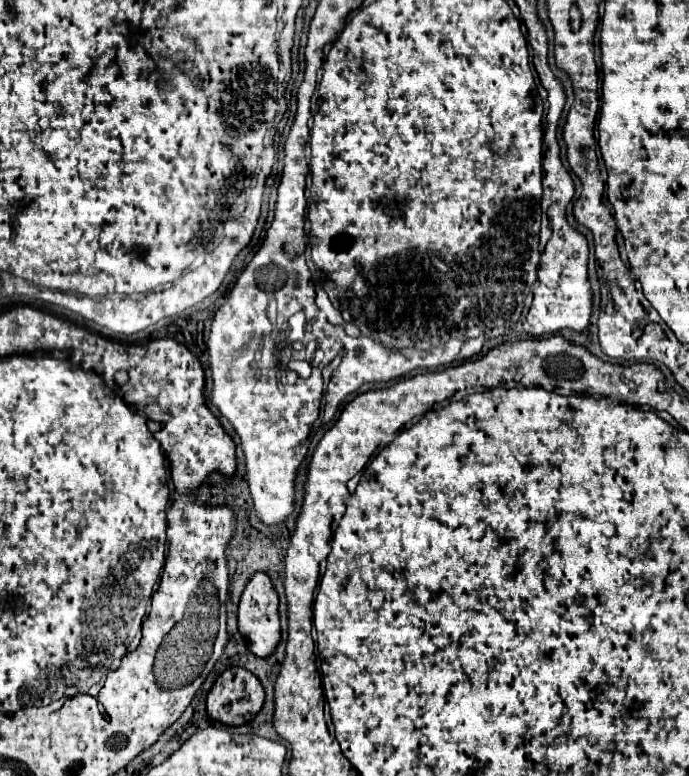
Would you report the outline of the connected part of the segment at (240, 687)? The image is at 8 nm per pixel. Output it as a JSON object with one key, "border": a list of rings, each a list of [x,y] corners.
{"border":[[[244,668],[224,670],[206,702],[208,716],[226,726],[242,726],[250,722],[264,704],[264,688],[260,680]]]}

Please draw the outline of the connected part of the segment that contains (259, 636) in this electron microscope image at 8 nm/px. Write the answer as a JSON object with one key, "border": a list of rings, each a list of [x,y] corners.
{"border":[[[256,572],[246,586],[240,606],[238,606],[238,632],[246,640],[252,654],[258,658],[268,658],[274,654],[278,642],[281,641],[280,618],[278,618],[278,596],[276,590],[264,572]]]}

